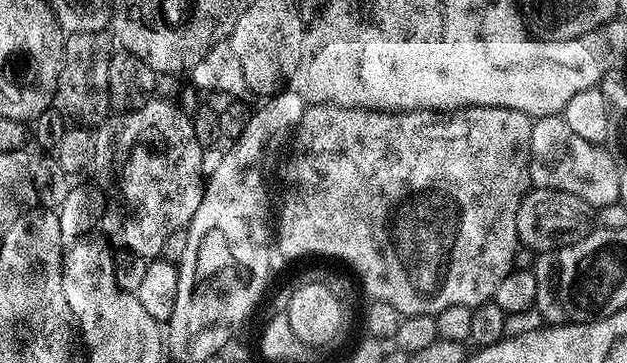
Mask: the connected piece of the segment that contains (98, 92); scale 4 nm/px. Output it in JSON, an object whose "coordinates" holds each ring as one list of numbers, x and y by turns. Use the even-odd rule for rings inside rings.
{"coordinates":[[107,30,72,32,64,39,63,65,55,91,55,104,68,121,79,126,98,126,112,115,109,98,109,62,116,51,116,41]]}

